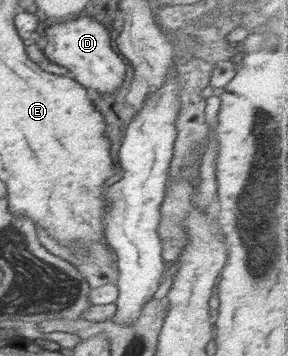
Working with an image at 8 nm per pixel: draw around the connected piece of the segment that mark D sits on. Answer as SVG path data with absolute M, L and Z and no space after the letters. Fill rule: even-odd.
M87 17L77 20L62 21L45 30L47 45L44 55L65 70L69 70L83 87L95 89L97 93L113 94L125 79L126 65L123 59L111 48L110 33L103 23Z

